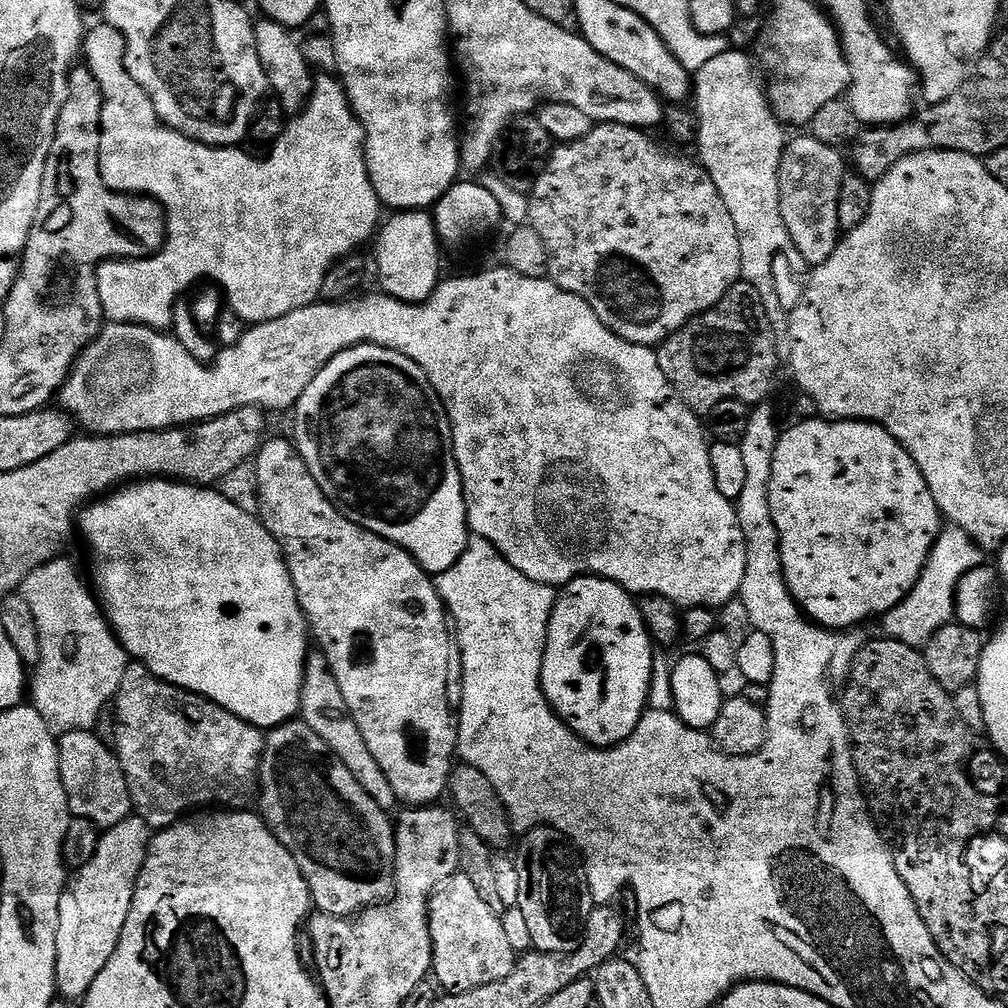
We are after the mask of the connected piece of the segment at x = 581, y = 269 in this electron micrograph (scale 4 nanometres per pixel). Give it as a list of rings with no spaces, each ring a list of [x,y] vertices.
[[[597,123],[590,134],[578,138],[569,144],[553,147],[548,158],[548,167],[536,179],[532,187],[528,205],[530,226],[542,234],[542,242],[546,242],[548,251],[548,276],[553,284],[570,294],[578,294],[602,318],[602,322],[614,334],[618,334],[631,344],[659,346],[667,336],[672,336],[682,326],[686,326],[695,318],[710,310],[741,279],[742,246],[738,242],[738,230],[734,230],[734,218],[730,210],[726,210],[726,202],[722,202],[722,194],[718,194],[718,186],[708,176],[708,171],[695,159],[687,160],[684,156],[675,156],[667,152],[660,144],[651,140],[647,131],[631,128],[625,124]]]

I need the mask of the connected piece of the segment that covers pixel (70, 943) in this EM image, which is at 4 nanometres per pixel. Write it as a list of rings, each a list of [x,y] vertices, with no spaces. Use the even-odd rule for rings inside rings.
[[[135,814],[128,816],[101,835],[94,858],[73,875],[73,880],[71,877],[67,881],[60,896],[56,935],[56,991],[61,997],[83,1001],[90,986],[94,986],[94,978],[102,974],[102,966],[110,962],[122,926],[126,926],[136,883],[146,862],[148,841],[153,835],[144,819]]]

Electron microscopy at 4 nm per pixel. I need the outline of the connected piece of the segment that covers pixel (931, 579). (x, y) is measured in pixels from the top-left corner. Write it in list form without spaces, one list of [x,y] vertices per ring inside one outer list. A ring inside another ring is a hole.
[[[955,526],[941,527],[940,537],[934,542],[932,552],[928,555],[926,566],[918,582],[906,594],[898,606],[894,606],[882,617],[883,635],[889,640],[897,640],[911,648],[923,649],[924,645],[942,630],[942,626],[953,623],[956,615],[956,591],[964,575],[983,565],[986,553],[966,534],[966,530]]]

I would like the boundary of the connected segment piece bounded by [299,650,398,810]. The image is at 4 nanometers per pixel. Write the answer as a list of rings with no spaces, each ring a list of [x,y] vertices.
[[[312,650],[308,653],[308,661],[304,664],[304,685],[300,691],[300,711],[305,724],[334,750],[334,754],[354,774],[358,786],[378,802],[378,806],[385,810],[392,810],[397,807],[398,801],[394,794],[394,786],[390,786],[390,778],[382,774],[382,766],[378,766],[378,761],[374,754],[370,754],[370,746],[366,746],[366,738],[362,738],[362,730],[358,730],[358,722],[350,714],[346,706],[346,698],[342,698],[342,686],[338,684],[338,678],[334,678],[331,666],[328,665],[328,657],[319,650]]]

